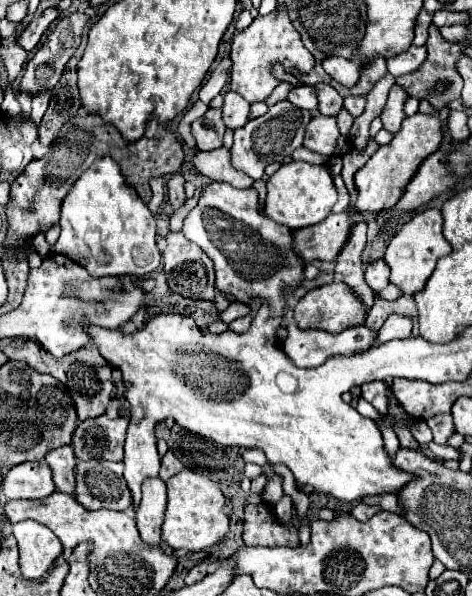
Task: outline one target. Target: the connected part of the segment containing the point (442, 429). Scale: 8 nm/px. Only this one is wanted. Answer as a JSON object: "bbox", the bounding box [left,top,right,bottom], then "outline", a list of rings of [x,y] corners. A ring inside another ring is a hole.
{"bbox":[427,413,455,445],"outline":[[[449,413],[427,419],[427,425],[433,431],[433,441],[439,443],[439,445],[445,445],[447,439],[455,433],[455,427],[453,427],[453,421],[451,421]]]}

